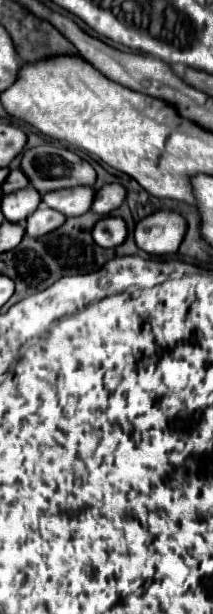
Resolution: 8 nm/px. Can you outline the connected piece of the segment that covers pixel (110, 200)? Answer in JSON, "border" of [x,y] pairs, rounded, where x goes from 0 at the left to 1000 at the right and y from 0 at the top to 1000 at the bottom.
{"border":[[[516,298],[451,314],[432,340],[469,350],[507,350],[535,340],[554,340],[582,331],[582,324],[592,324],[592,308],[563,298]]]}

